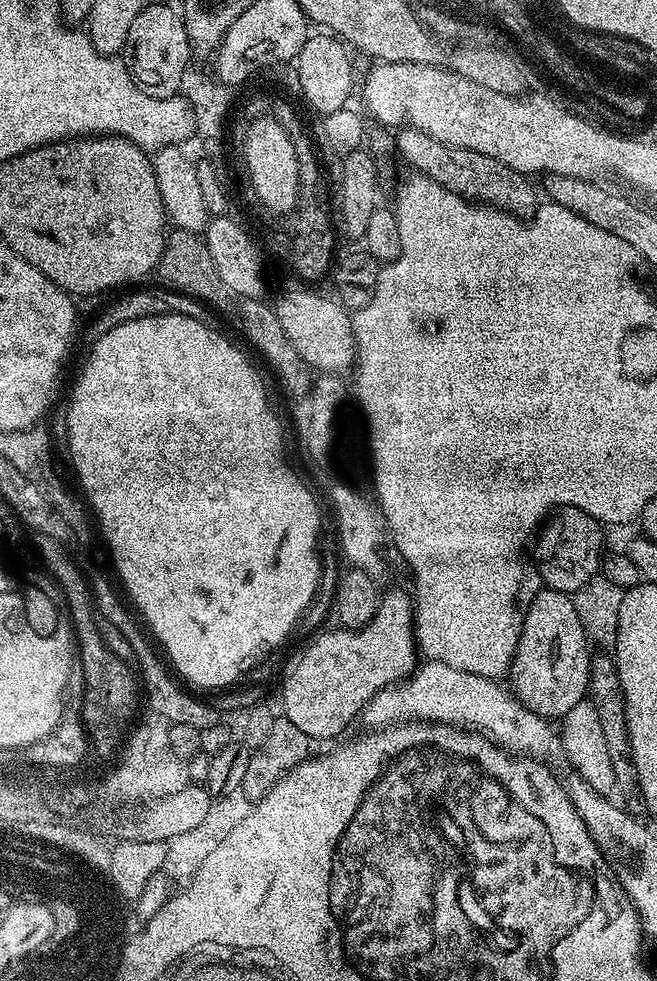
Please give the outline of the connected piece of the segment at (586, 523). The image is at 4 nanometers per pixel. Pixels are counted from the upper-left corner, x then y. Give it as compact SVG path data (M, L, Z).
M562 508L549 515L546 523L539 529L531 549L532 556L536 559L534 568L540 573L543 587L569 594L586 587L602 568L602 553L605 551L603 531L605 529L599 520L577 508Z

